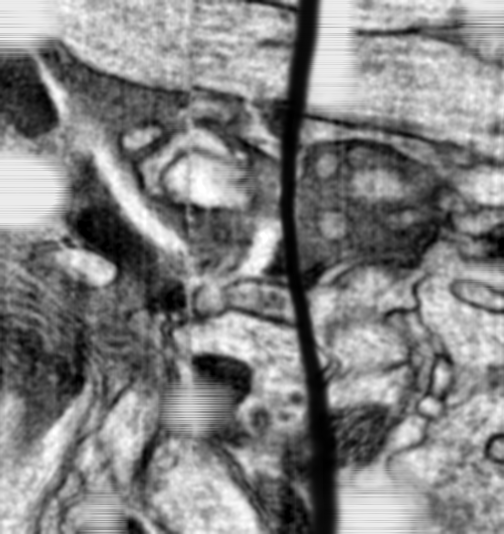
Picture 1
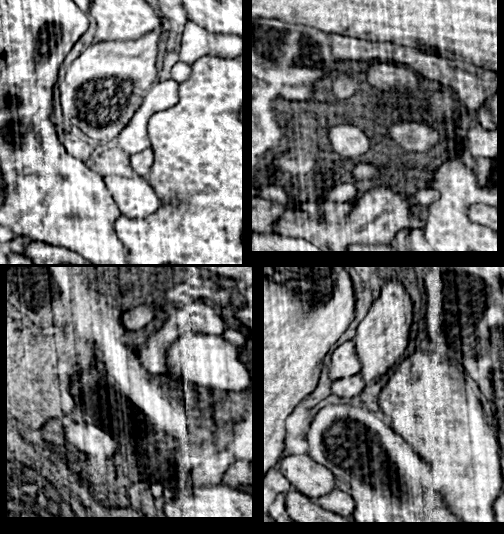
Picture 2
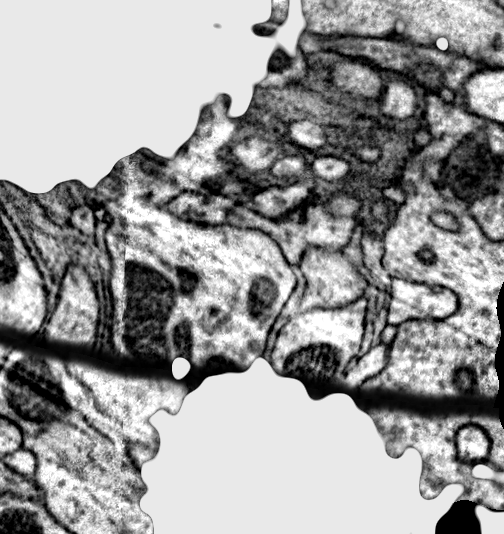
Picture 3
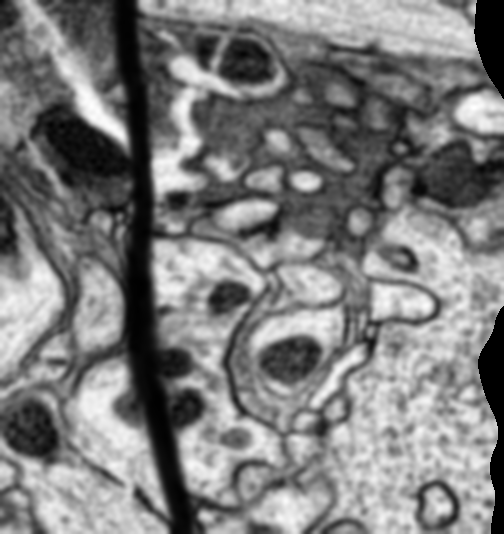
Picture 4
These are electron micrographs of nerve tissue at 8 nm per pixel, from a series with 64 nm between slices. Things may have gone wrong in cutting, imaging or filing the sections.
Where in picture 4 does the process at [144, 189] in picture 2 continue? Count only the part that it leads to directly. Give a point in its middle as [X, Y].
[305, 447]

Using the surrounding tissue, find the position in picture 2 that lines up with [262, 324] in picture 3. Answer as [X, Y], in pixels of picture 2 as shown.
[52, 60]

